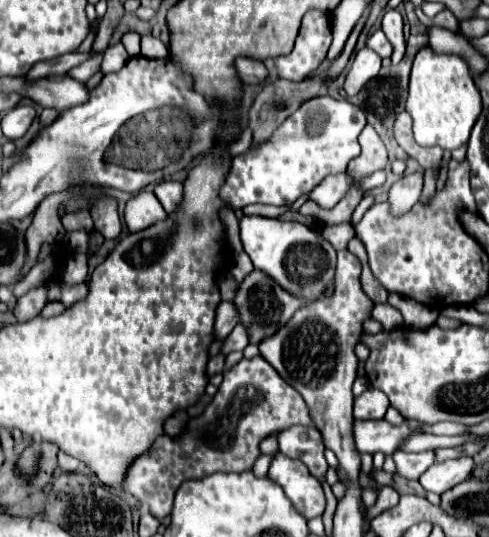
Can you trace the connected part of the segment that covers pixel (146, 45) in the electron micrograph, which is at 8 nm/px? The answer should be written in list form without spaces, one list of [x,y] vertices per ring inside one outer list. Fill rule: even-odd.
[[[144,35],[142,37],[142,55],[144,57],[168,57],[168,47],[158,39],[158,37],[152,37],[152,35]]]

